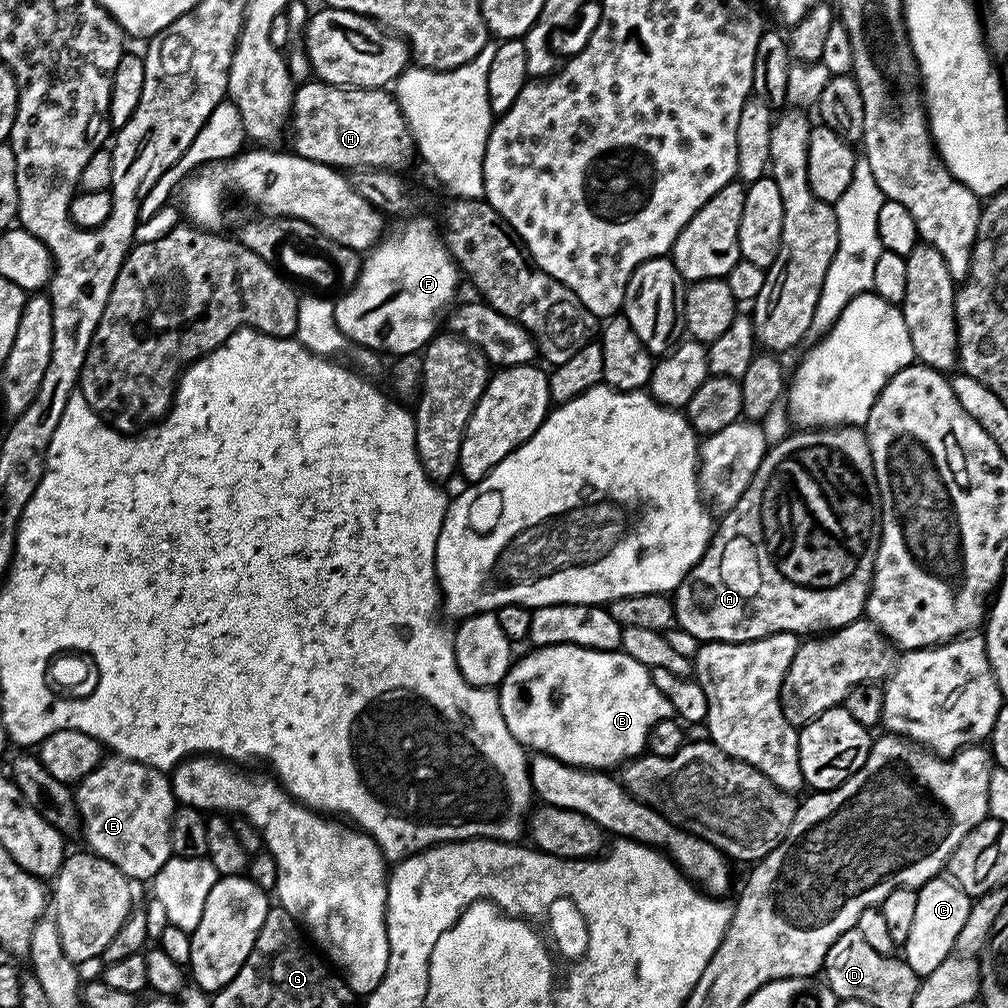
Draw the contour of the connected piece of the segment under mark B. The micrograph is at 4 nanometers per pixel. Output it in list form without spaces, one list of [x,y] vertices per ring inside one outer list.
[[[551,644],[548,648],[536,648],[528,651],[532,652],[526,653],[521,660],[519,657],[513,663],[511,670],[506,674],[506,678],[498,686],[498,691],[500,693],[502,718],[506,718],[506,726],[510,726],[510,734],[514,734],[517,742],[533,753],[553,756],[562,762],[573,764],[575,768],[612,770],[612,767],[615,769],[617,766],[623,765],[627,761],[635,760],[637,756],[641,755],[648,747],[648,731],[659,720],[667,720],[673,715],[670,702],[666,702],[666,698],[662,698],[662,690],[658,690],[658,686],[654,686],[650,669],[642,666],[642,662],[634,662],[634,658],[630,658],[622,650],[603,652],[593,648],[579,648],[577,644]]]

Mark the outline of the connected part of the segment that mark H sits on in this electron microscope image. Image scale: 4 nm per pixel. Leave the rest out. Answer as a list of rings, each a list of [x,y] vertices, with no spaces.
[[[309,78],[293,91],[290,113],[291,151],[297,156],[325,164],[337,170],[380,168],[400,170],[414,152],[414,141],[400,104],[391,91],[382,88],[343,88],[324,80]]]

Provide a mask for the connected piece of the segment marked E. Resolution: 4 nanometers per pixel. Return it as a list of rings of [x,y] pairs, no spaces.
[[[108,754],[75,785],[74,799],[87,851],[118,866],[129,881],[151,881],[173,856],[170,822],[178,801],[165,773],[142,762]]]

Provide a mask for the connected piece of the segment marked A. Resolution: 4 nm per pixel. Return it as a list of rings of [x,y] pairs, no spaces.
[[[841,426],[838,428],[809,428],[807,430],[796,430],[787,435],[784,440],[778,442],[777,445],[769,447],[768,453],[762,458],[762,462],[758,466],[758,470],[754,474],[754,478],[750,482],[750,486],[746,486],[746,490],[742,494],[742,498],[738,498],[738,502],[734,502],[734,506],[727,509],[723,513],[724,516],[719,517],[718,523],[715,525],[712,533],[712,543],[705,550],[703,558],[692,567],[686,574],[686,578],[678,585],[674,593],[674,603],[676,605],[675,623],[682,630],[686,630],[686,634],[694,634],[694,638],[698,642],[750,642],[758,638],[766,638],[770,634],[778,634],[779,632],[795,632],[797,634],[827,634],[837,628],[853,624],[854,621],[861,619],[865,615],[864,607],[868,601],[868,592],[872,589],[872,575],[876,569],[876,555],[878,554],[878,546],[880,545],[880,535],[882,534],[882,506],[880,505],[880,491],[878,490],[878,482],[874,474],[874,466],[872,465],[872,455],[870,454],[870,446],[865,429],[860,426]]]

